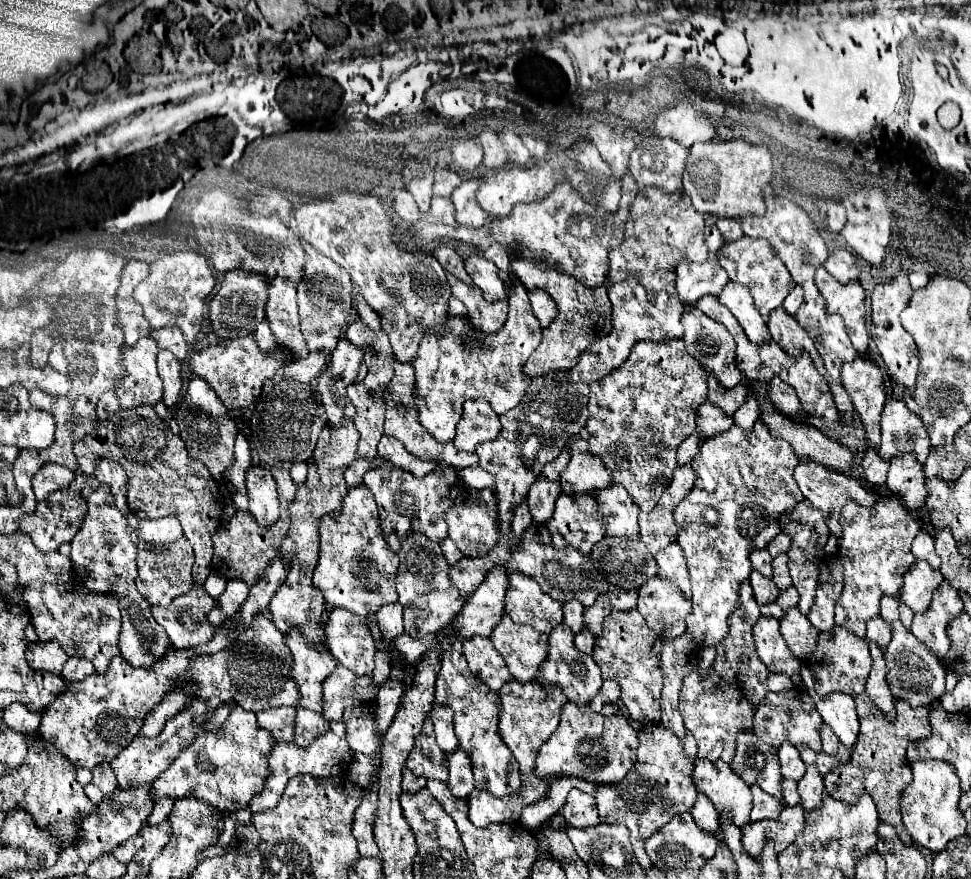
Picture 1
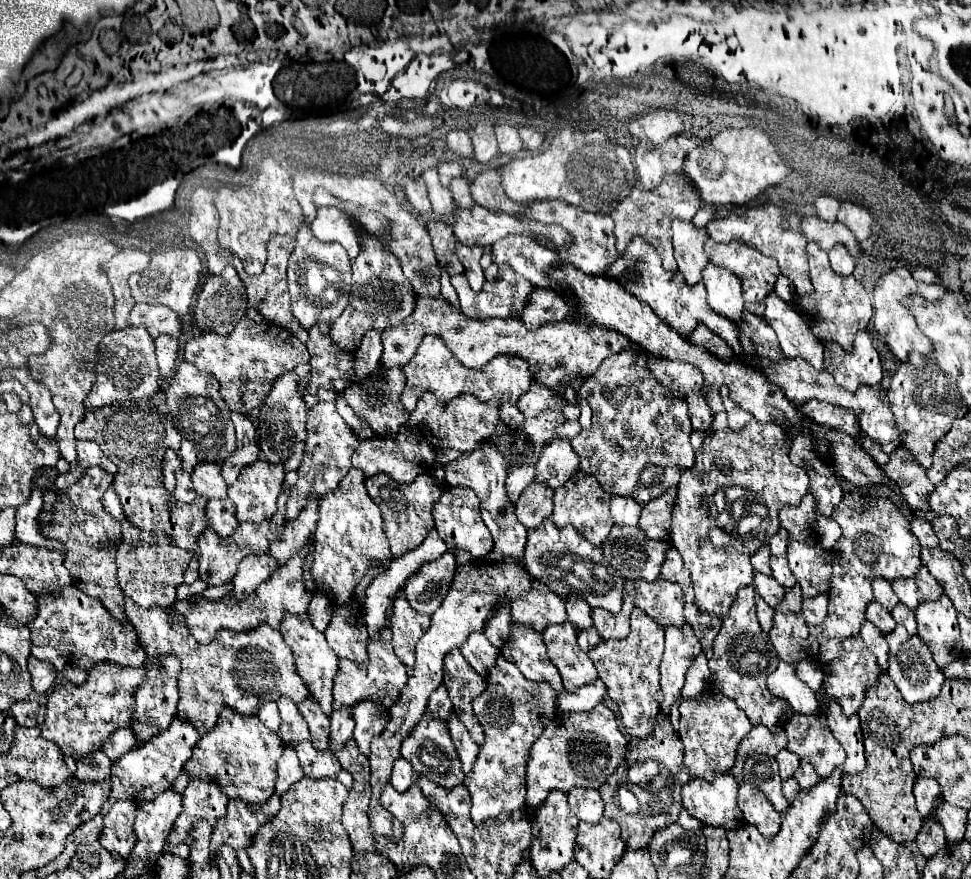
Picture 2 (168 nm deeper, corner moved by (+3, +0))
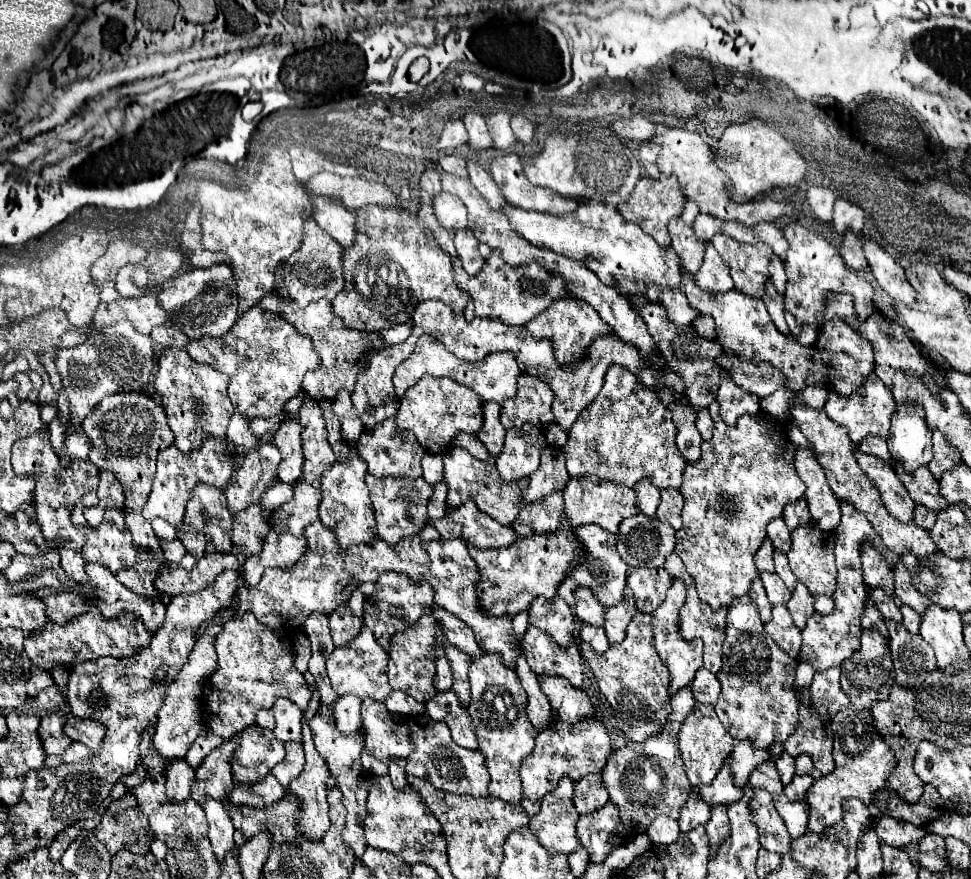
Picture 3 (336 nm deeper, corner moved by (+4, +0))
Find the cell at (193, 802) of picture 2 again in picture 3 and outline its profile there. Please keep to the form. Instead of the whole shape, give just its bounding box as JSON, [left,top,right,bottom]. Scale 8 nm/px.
[192,742,236,804]

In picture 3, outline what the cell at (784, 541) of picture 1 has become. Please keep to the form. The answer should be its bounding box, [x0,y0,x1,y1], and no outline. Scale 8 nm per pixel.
[768,518,790,552]

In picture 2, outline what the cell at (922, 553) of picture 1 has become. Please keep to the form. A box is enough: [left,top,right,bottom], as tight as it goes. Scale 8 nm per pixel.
[911,518,937,546]

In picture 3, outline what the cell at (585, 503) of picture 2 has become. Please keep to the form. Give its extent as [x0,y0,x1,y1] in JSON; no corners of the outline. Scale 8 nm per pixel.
[562,474,638,534]

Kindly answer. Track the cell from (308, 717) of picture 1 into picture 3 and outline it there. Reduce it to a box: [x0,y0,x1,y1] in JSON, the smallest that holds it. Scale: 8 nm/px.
[272,698,302,742]

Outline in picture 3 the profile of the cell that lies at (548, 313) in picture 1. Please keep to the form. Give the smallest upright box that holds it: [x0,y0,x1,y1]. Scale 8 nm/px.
[526,298,612,364]

